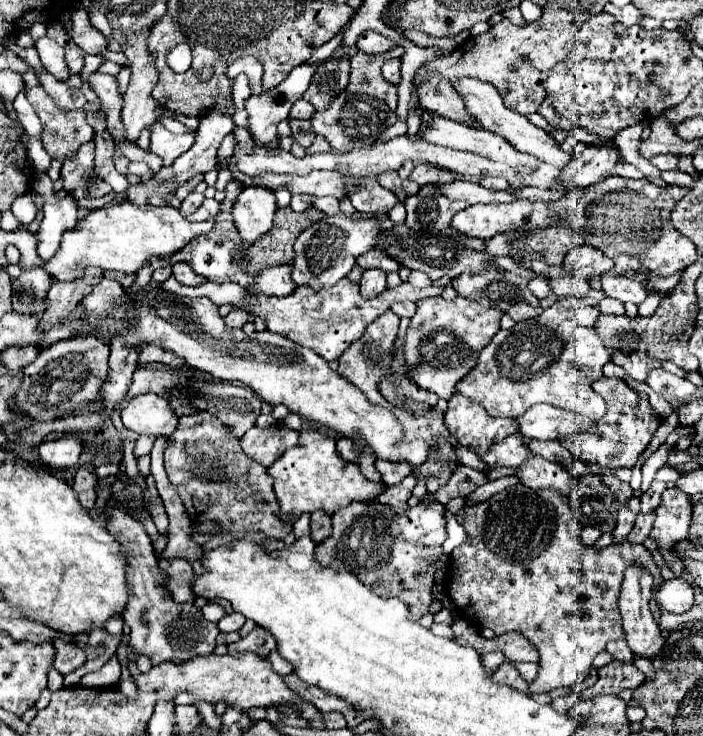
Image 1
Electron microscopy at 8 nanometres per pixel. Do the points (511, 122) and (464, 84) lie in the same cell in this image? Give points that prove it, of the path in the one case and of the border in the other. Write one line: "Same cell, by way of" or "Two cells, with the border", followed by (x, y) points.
Same cell, by way of (495, 105)

